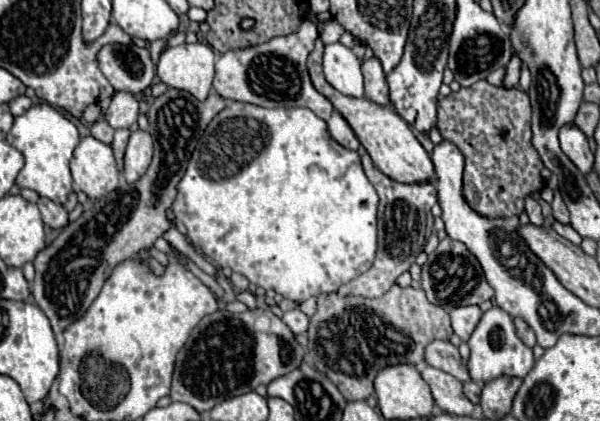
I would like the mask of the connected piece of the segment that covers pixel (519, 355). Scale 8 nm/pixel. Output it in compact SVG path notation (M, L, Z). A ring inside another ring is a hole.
M492 307L482 315L480 323L476 325L474 333L468 339L468 345L470 345L468 371L470 371L470 377L474 381L484 381L486 383L486 381L490 381L494 377L500 377L500 375L522 377L524 379L534 365L532 349L518 339L512 317L508 313L504 313L504 309L500 309L500 307Z

